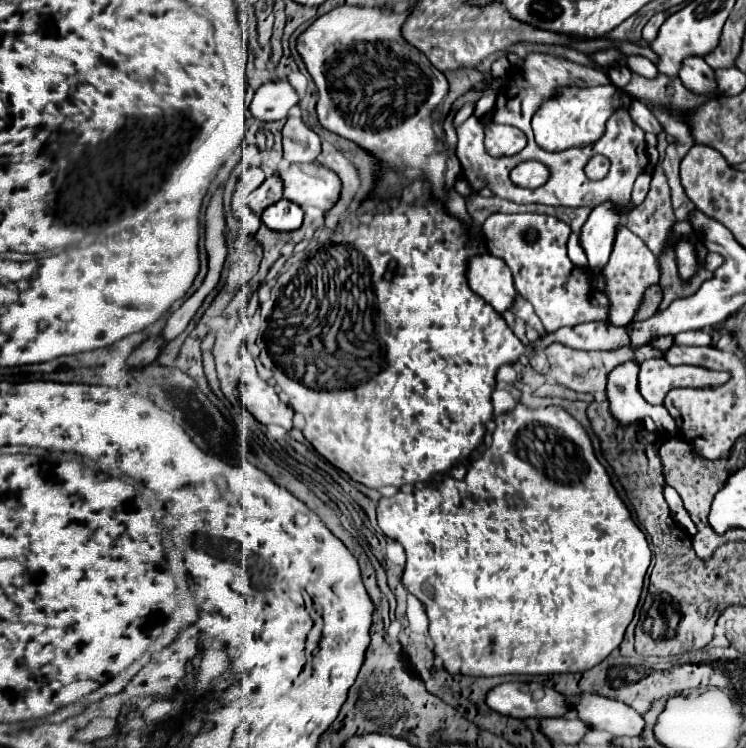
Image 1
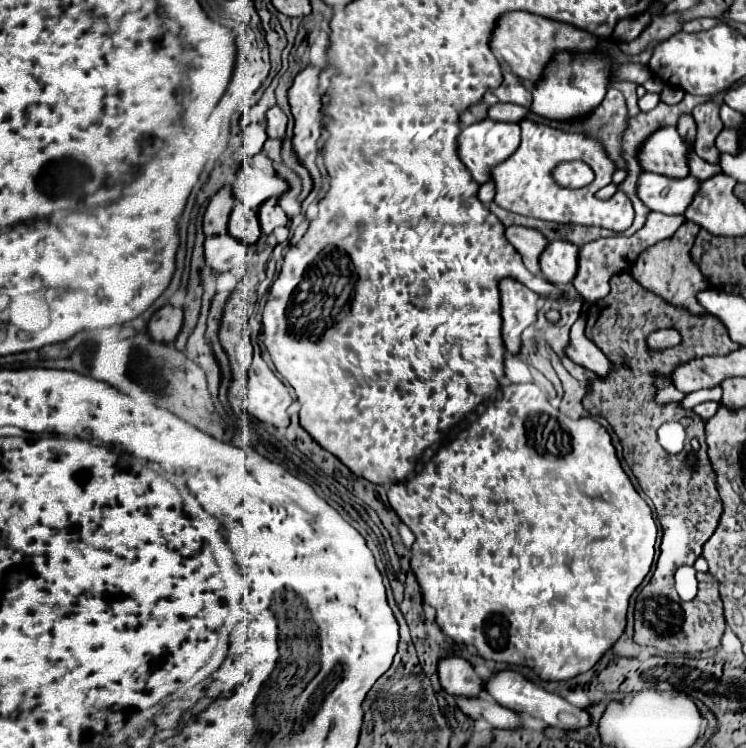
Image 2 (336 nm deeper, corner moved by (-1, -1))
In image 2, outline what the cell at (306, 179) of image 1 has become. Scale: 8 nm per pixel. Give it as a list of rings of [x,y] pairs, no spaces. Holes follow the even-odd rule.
[[[244,164],[236,172],[236,180],[230,186],[234,198],[250,210],[256,210],[266,198],[280,198],[282,192],[288,188],[282,178],[278,178],[276,174],[266,174],[252,164]]]

